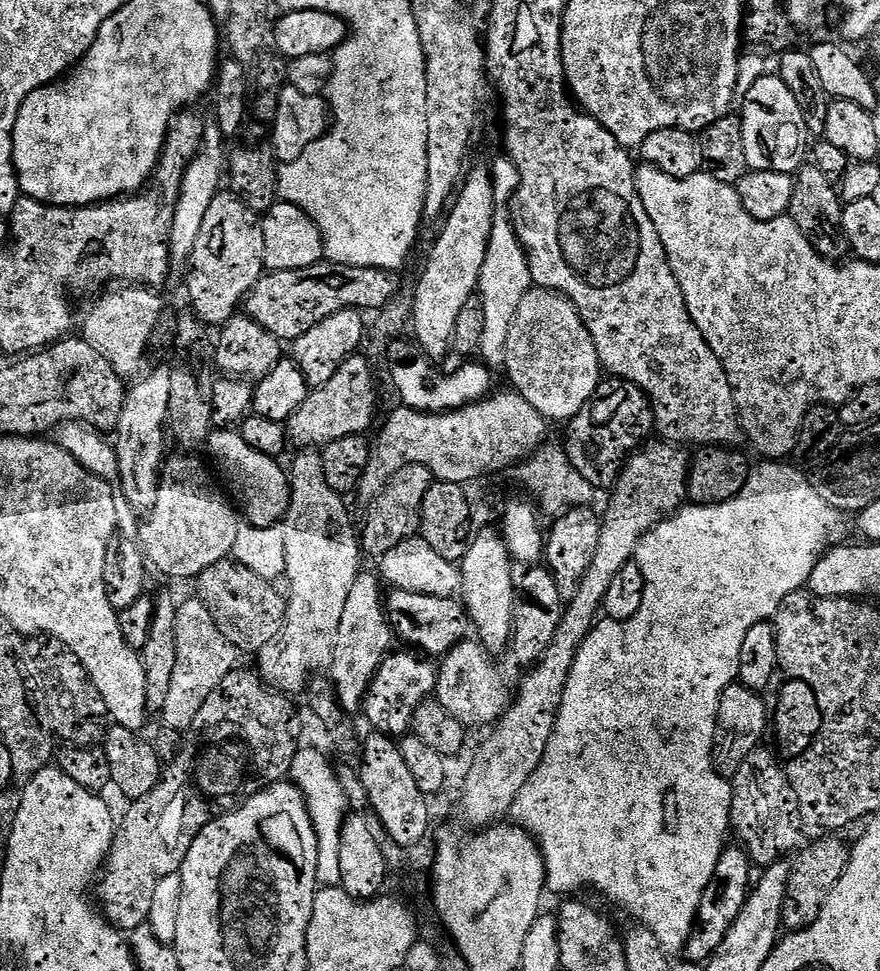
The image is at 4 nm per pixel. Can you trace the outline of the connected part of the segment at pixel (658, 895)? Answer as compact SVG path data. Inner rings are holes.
M764 460L760 463L762 464L757 467L755 465L749 471L746 486L740 491L738 496L730 498L721 504L681 507L679 512L669 516L667 520L662 521L661 524L657 524L656 527L651 528L651 530L640 539L640 544L636 547L634 563L638 566L638 570L644 579L642 606L638 610L638 614L634 614L634 618L615 622L600 622L588 631L587 638L581 642L580 649L576 652L576 657L572 663L572 669L568 675L568 681L564 683L564 693L562 694L560 710L556 713L556 728L553 730L550 742L546 746L542 762L538 766L538 770L534 770L534 774L526 782L526 786L522 786L522 790L518 794L518 798L515 804L513 804L510 813L511 819L515 821L519 827L523 828L525 832L534 837L541 851L541 857L544 860L545 887L549 893L576 892L583 884L588 888L593 888L596 892L601 892L606 899L613 900L616 904L621 904L630 915L637 916L637 918L644 923L641 925L655 936L657 944L668 954L673 954L672 952L677 952L678 954L683 951L686 943L686 933L690 932L692 929L692 918L696 914L698 902L702 898L704 888L708 885L708 881L712 879L720 853L723 852L726 847L726 841L724 841L724 828L726 832L726 821L730 816L730 784L725 777L720 776L716 772L716 769L712 767L712 739L716 733L716 711L720 705L720 696L727 690L729 684L737 679L738 654L742 654L742 642L746 642L746 634L750 634L750 630L756 624L763 624L771 621L773 617L775 617L778 606L782 606L782 602L790 593L801 591L807 585L808 578L813 572L814 566L819 562L827 549L839 547L842 543L847 541L845 538L848 534L848 526L845 522L845 520L847 520L845 515L840 512L839 509L830 506L813 490L811 481L805 476L805 473L803 476L800 471L790 466L784 466L783 464L785 463L779 461Z

